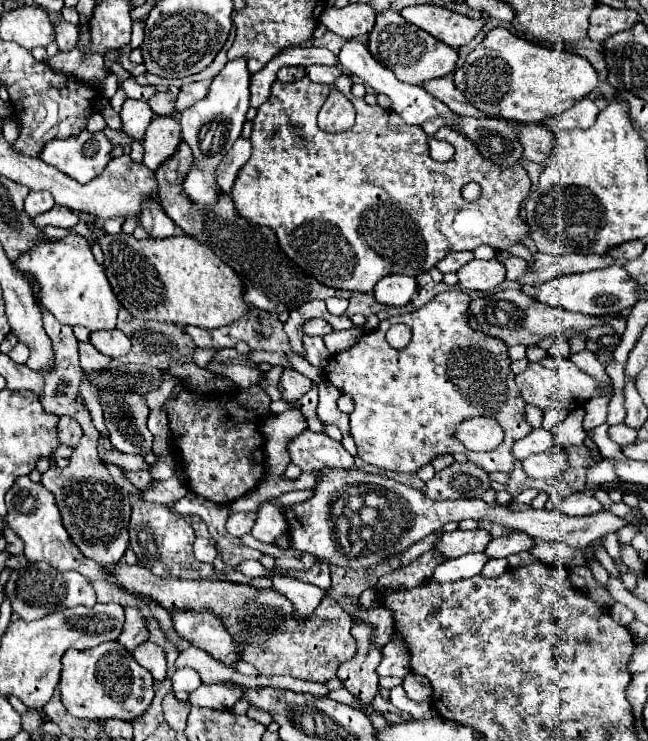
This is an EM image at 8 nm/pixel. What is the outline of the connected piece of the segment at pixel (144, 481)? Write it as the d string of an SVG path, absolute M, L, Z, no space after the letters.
M125 471L125 477L139 489L145 489L151 481L151 475L149 473L143 473L143 471Z

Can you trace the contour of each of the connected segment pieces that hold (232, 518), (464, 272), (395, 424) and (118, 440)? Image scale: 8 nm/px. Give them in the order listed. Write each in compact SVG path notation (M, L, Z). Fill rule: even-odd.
M235 513L235 515L229 515L227 519L227 531L233 537L243 537L251 533L253 525L255 525L255 513Z
M497 259L469 261L463 269L459 269L459 285L463 289L477 289L477 291L491 291L505 279L505 267Z
M459 289L439 293L421 309L383 319L375 331L361 335L351 349L331 355L329 363L323 369L323 375L339 391L349 393L353 397L355 409L349 413L349 431L357 443L359 459L381 469L415 473L419 467L431 463L437 455L465 453L471 463L479 465L485 471L511 471L515 463L511 455L511 445L517 439L527 437L533 431L533 427L525 421L525 401L519 397L519 389L513 381L507 345L497 337L487 337L485 333L479 333L479 329L467 325L469 303L469 295ZM393 323L405 323L413 331L409 345L403 349L393 349L385 339L385 333ZM475 415L495 417L501 423L505 439L493 451L473 453L465 449L461 441L455 437L455 423Z
M97 389L111 443L121 453L149 455L153 435L147 429L149 407L137 393L103 393Z

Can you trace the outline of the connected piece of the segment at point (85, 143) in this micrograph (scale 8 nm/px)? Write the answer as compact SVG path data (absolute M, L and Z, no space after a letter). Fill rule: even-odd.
M81 131L77 137L49 141L41 159L75 181L87 183L105 169L111 161L111 151L113 145L105 133L93 135L89 131Z

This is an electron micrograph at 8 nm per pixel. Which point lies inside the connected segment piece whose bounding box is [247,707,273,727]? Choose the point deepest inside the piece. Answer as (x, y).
(255, 713)

